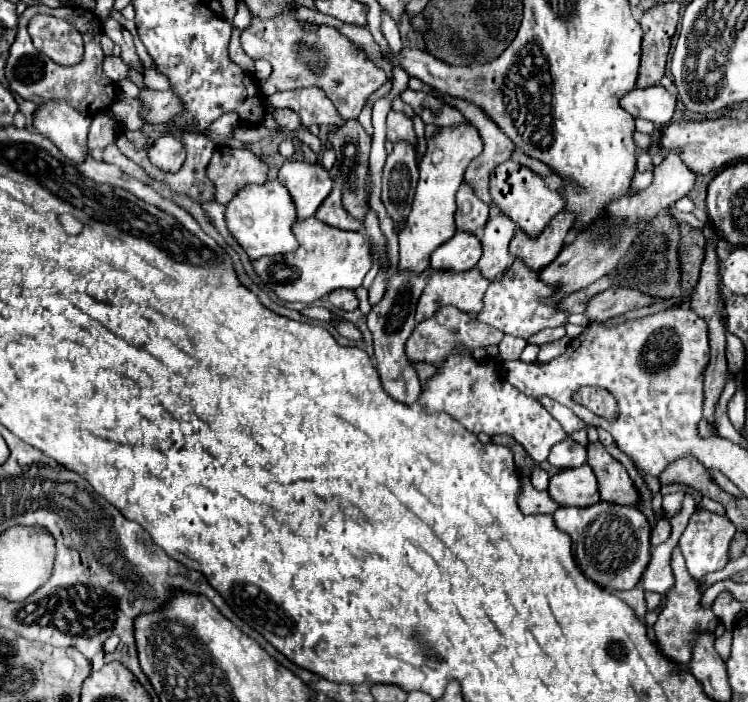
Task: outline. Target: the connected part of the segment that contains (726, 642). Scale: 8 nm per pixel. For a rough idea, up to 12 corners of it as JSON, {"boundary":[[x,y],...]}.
{"boundary":[[732,630],[715,640],[715,650],[723,660],[730,657]]}

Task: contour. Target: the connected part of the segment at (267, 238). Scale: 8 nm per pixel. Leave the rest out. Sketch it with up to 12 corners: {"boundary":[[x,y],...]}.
{"boundary":[[281,182],[245,186],[227,228],[251,260],[295,252],[297,208]]}

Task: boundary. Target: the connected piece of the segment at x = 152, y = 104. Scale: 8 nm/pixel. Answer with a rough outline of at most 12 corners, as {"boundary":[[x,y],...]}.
{"boundary":[[141,90],[141,132],[150,146],[183,112],[173,92]]}

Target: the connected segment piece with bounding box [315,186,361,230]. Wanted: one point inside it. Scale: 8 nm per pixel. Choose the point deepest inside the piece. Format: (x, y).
(332, 212)

